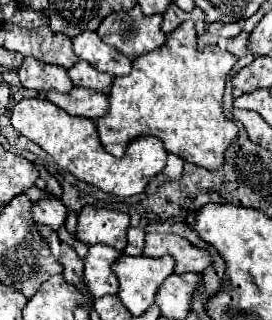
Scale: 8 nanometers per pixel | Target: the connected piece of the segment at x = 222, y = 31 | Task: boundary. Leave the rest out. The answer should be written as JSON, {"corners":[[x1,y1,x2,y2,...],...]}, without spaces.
{"corners":[[214,22,207,24,207,33,199,37,199,47,205,45,217,45,221,49,226,49,229,39,236,37,241,32,241,27,238,23,221,23]]}

